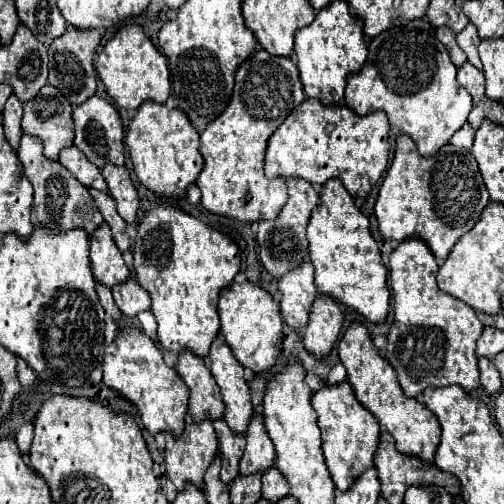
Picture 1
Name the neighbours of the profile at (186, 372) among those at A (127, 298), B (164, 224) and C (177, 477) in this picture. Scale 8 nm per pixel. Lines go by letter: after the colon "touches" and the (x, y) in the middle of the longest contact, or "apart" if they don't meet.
A: apart
B: touches (193, 353)
C: touches (201, 421)

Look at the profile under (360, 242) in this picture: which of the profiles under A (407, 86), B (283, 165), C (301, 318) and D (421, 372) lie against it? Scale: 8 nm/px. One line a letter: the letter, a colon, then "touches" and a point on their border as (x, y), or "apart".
A: apart
B: touches (342, 185)
C: touches (313, 277)
D: touches (388, 282)

